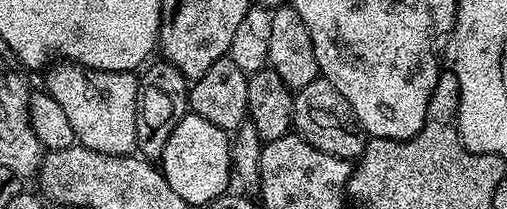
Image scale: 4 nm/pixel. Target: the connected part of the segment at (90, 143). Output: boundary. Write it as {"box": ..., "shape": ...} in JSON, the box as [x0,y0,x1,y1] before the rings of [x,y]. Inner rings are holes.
{"box":[43,62,140,156],"shape":[[[71,62],[53,63],[47,72],[48,77],[45,78],[43,87],[48,95],[54,98],[54,102],[62,106],[62,111],[70,122],[70,130],[74,130],[76,135],[76,143],[81,144],[83,148],[98,150],[102,154],[111,156],[127,156],[136,152],[136,103],[140,85],[136,72],[94,70],[87,68],[85,64]]]}

